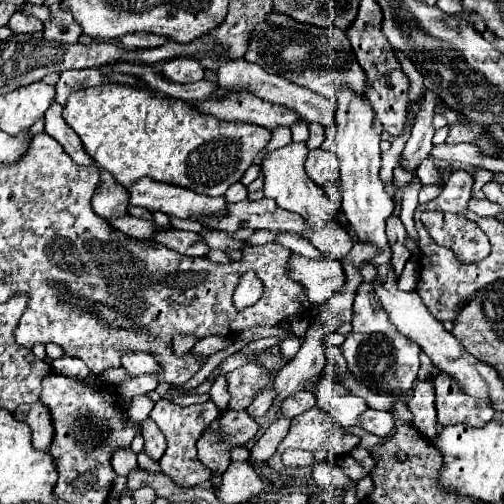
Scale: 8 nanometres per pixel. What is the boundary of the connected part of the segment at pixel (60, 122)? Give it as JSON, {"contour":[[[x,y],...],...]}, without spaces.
{"contour":[[[52,104],[52,110],[50,112],[46,112],[46,124],[44,124],[44,130],[54,138],[54,140],[58,140],[62,146],[64,146],[64,150],[74,158],[74,162],[78,162],[78,164],[82,164],[82,166],[90,166],[90,164],[94,164],[92,160],[90,160],[90,156],[86,156],[86,152],[84,152],[84,148],[82,148],[82,142],[78,140],[78,134],[66,124],[66,120],[62,118],[62,106],[60,104]]]}

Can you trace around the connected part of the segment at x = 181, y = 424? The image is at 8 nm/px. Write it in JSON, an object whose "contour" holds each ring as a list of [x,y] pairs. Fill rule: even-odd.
{"contour":[[[166,398],[156,402],[154,410],[150,412],[150,418],[158,424],[158,428],[164,432],[164,436],[168,440],[168,448],[166,448],[164,456],[160,458],[160,470],[164,474],[168,474],[174,482],[178,482],[182,486],[198,486],[210,478],[210,468],[204,466],[198,458],[196,442],[200,440],[204,430],[208,430],[208,426],[212,424],[212,420],[218,414],[220,414],[220,410],[212,400],[202,402],[202,404],[194,404],[194,406],[178,406]]]}

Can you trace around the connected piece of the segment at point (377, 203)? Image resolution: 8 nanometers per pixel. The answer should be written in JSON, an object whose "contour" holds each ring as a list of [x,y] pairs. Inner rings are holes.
{"contour":[[[338,92],[338,118],[336,118],[336,156],[340,158],[340,180],[342,180],[342,212],[352,224],[360,242],[374,242],[382,248],[382,256],[372,264],[390,264],[390,248],[386,238],[386,218],[394,212],[392,198],[384,192],[380,180],[380,136],[374,132],[374,110],[368,100],[354,92]]]}

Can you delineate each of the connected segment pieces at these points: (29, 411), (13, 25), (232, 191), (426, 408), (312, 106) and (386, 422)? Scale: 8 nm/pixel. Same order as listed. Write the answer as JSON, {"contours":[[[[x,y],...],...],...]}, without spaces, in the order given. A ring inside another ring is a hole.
{"contours":[[[[26,404],[14,412],[14,416],[22,422],[26,422],[32,430],[32,446],[36,450],[50,450],[52,438],[54,438],[54,426],[50,418],[50,410],[44,404]]],[[[16,12],[10,20],[8,20],[8,28],[14,34],[32,34],[38,30],[44,30],[44,24],[32,16],[26,16],[22,12]]],[[[236,182],[236,184],[232,184],[230,188],[228,188],[228,192],[226,192],[224,196],[226,196],[226,200],[232,204],[232,202],[240,202],[240,200],[244,200],[244,198],[248,196],[248,192],[246,192],[244,184]]],[[[416,382],[406,406],[414,416],[412,424],[418,428],[418,432],[428,440],[434,440],[434,436],[438,434],[438,424],[436,424],[432,382]]],[[[218,58],[216,60],[216,76],[218,76],[218,84],[222,88],[242,88],[242,90],[248,90],[250,94],[260,96],[262,100],[288,106],[290,110],[294,110],[300,116],[304,116],[308,122],[318,122],[324,128],[334,126],[336,104],[332,100],[328,100],[328,98],[324,98],[324,96],[320,96],[320,94],[316,94],[312,90],[306,90],[306,88],[302,88],[298,84],[290,84],[288,80],[284,80],[280,76],[268,74],[262,66],[246,62],[244,58],[238,58],[238,60],[222,60],[222,58]]],[[[366,410],[360,418],[358,418],[358,426],[370,434],[376,434],[378,438],[386,438],[394,426],[396,420],[388,414],[388,412],[378,412],[378,410]]]]}

